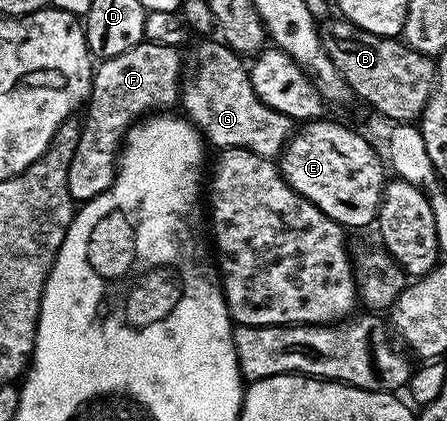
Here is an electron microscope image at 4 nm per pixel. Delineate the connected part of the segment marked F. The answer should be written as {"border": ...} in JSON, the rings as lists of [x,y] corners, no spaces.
{"border":[[[146,41],[127,49],[127,53],[119,53],[119,57],[96,64],[89,98],[83,107],[79,145],[67,169],[67,189],[73,200],[93,199],[113,184],[129,128],[150,113],[164,112],[178,102],[183,82],[181,53],[176,47]]]}

